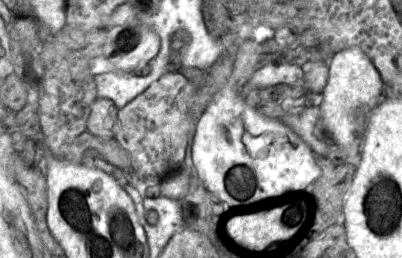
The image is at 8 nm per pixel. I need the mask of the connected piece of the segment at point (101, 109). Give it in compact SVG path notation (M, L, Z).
M97 98L91 106L87 128L88 131L100 138L115 138L119 109L107 98Z

